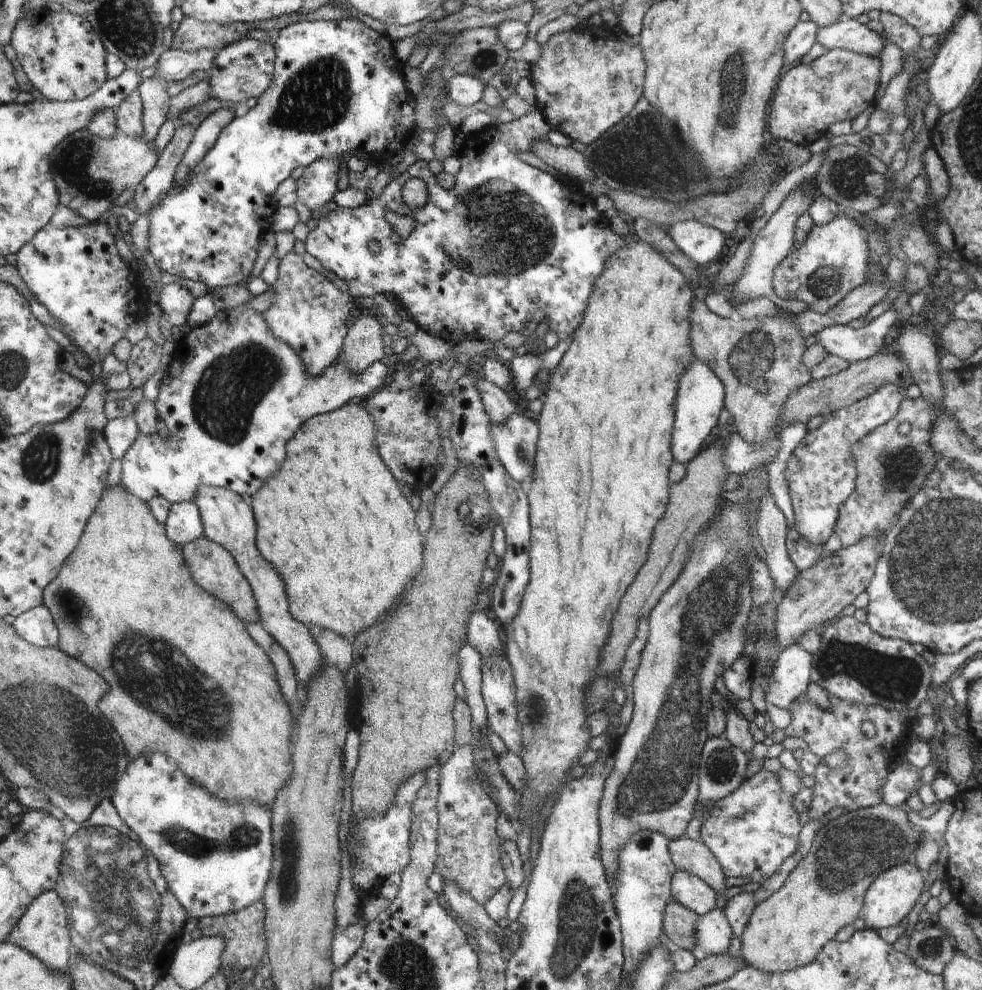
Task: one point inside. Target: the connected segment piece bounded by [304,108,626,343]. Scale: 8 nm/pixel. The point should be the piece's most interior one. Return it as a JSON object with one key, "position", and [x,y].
{"position":[535,249]}

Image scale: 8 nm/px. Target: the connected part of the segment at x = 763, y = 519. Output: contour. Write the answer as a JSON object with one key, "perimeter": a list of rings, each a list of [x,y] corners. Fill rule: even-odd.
{"perimeter":[[[769,492],[764,494],[760,502],[757,517],[756,532],[766,552],[764,562],[775,590],[778,590],[779,595],[781,592],[782,596],[796,580],[799,572],[790,561],[785,546],[787,522]]]}

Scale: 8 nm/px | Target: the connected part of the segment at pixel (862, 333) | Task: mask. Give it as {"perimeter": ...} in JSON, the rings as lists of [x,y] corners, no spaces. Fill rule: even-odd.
{"perimeter":[[[891,307],[857,330],[847,325],[824,328],[816,334],[817,344],[848,363],[864,361],[880,352],[889,336],[895,335],[896,322],[897,309]]]}

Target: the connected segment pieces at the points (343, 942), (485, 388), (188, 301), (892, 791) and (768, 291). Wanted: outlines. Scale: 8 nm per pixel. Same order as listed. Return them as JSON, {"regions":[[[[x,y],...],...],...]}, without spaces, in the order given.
{"regions":[[[[366,919],[348,926],[346,930],[334,932],[332,958],[335,968],[342,968],[354,954],[362,947],[366,930]]],[[[480,378],[476,382],[476,386],[478,386],[480,400],[482,400],[485,412],[494,424],[504,424],[510,414],[517,412],[516,404],[496,384]]],[[[178,282],[163,285],[158,304],[162,317],[172,326],[181,326],[188,322],[188,316],[195,298]]],[[[903,759],[902,764],[888,772],[888,776],[880,788],[882,803],[893,807],[902,805],[909,796],[916,793],[920,782],[920,770]]],[[[814,181],[805,182],[800,188],[796,188],[790,192],[790,195],[778,211],[766,222],[766,226],[762,228],[756,234],[756,238],[752,240],[752,250],[750,250],[750,260],[746,260],[746,268],[742,268],[742,274],[736,278],[736,281],[732,284],[734,286],[734,298],[727,298],[732,306],[738,306],[738,302],[741,300],[750,300],[752,298],[767,297],[775,306],[780,310],[789,312],[789,314],[799,315],[802,312],[806,312],[808,304],[799,300],[793,300],[790,298],[784,299],[778,296],[778,293],[774,291],[772,287],[772,278],[774,276],[774,270],[778,267],[778,264],[790,254],[794,249],[794,230],[796,229],[796,220],[801,215],[805,215],[812,205],[812,202],[820,196],[819,190],[816,188]]]]}

